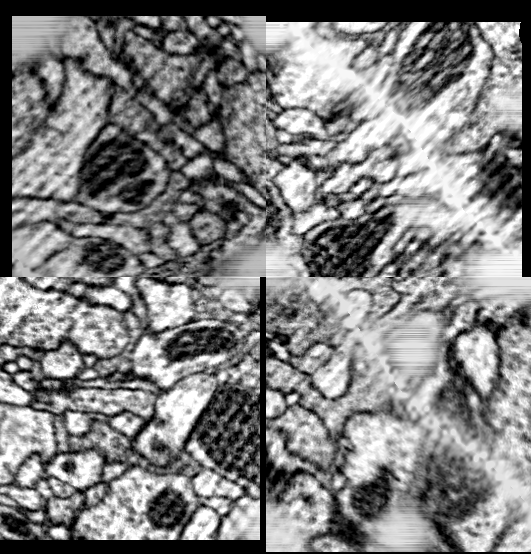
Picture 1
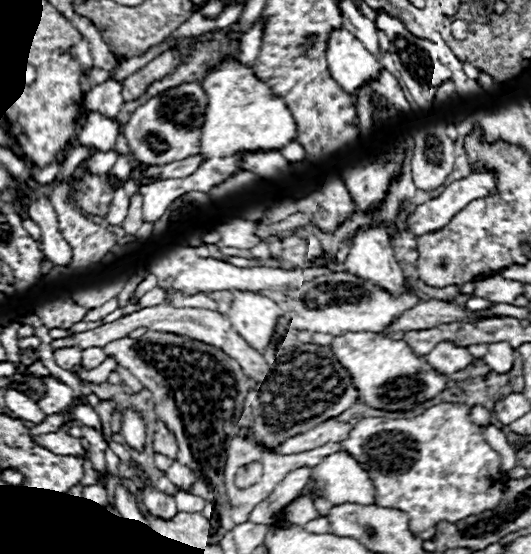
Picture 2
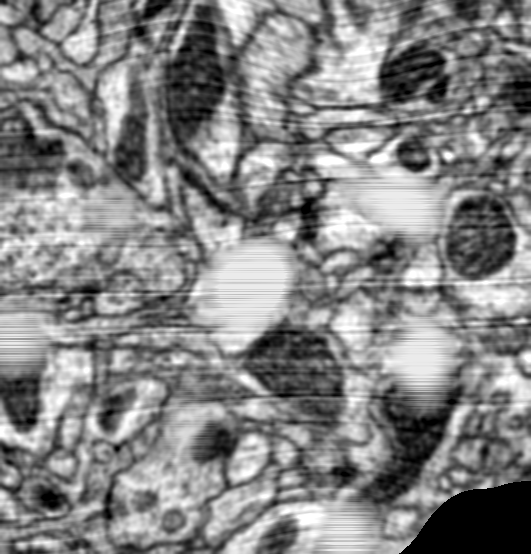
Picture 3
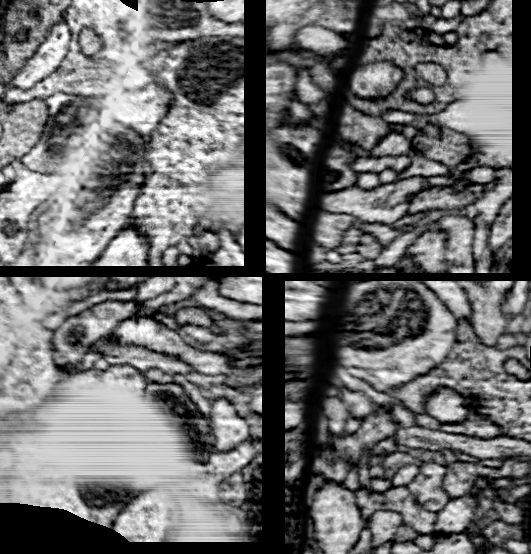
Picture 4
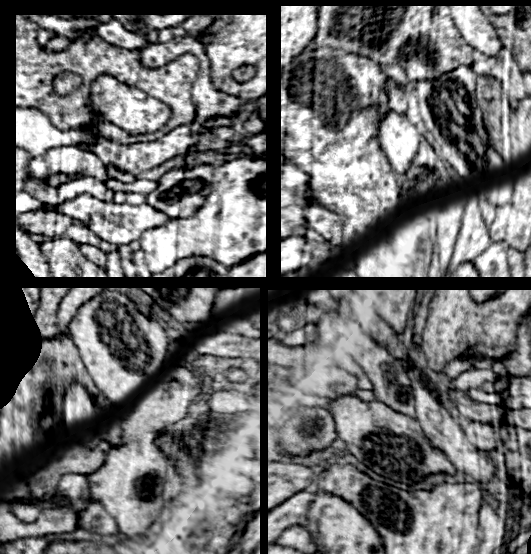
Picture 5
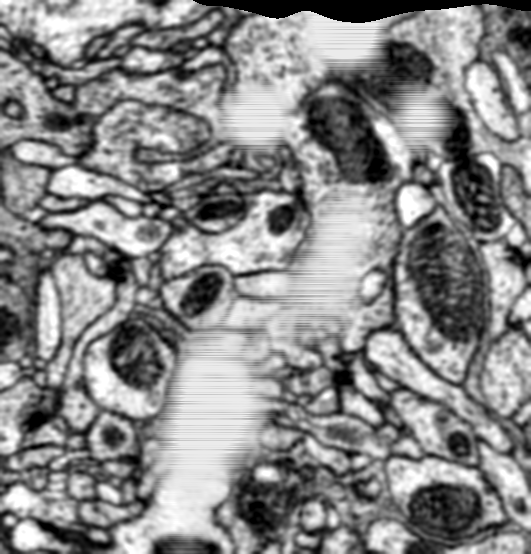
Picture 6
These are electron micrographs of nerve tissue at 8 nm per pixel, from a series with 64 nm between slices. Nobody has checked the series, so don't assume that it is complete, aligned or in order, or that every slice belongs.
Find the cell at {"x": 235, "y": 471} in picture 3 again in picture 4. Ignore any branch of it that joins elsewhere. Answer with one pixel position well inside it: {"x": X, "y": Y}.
{"x": 153, "y": 522}

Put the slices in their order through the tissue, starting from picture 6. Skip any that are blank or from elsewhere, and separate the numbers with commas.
6, 5, 4, 2, 1, 3

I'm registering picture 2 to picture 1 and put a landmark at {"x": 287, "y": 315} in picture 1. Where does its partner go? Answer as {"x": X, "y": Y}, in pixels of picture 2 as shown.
{"x": 509, "y": 28}

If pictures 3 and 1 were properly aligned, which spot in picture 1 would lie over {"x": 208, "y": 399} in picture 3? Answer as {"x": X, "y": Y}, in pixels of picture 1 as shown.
{"x": 162, "y": 468}

